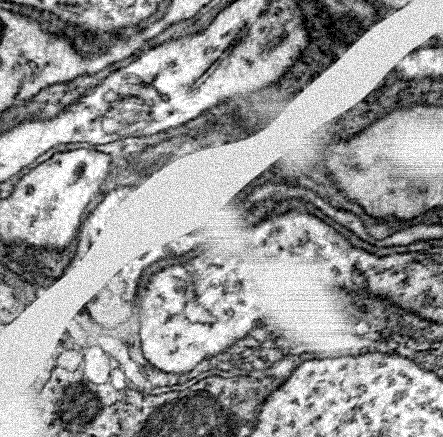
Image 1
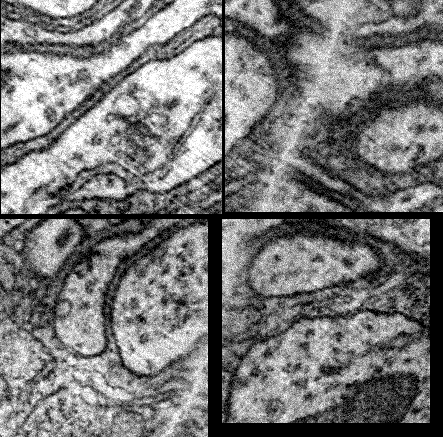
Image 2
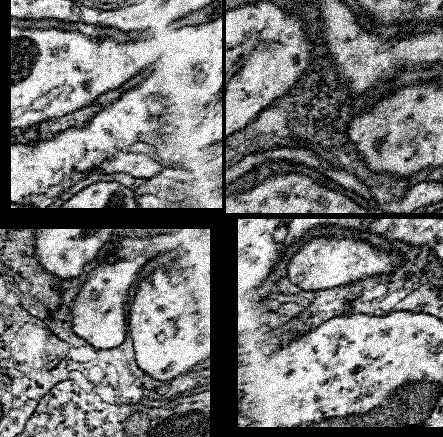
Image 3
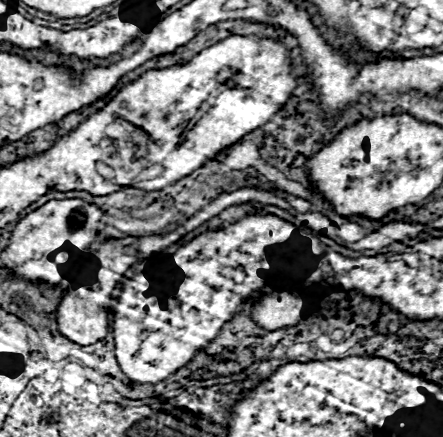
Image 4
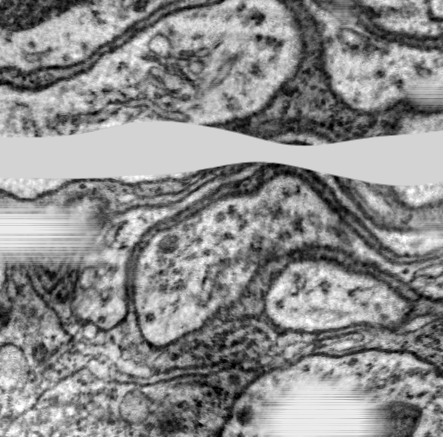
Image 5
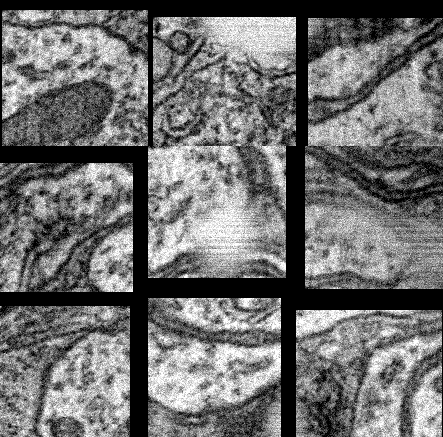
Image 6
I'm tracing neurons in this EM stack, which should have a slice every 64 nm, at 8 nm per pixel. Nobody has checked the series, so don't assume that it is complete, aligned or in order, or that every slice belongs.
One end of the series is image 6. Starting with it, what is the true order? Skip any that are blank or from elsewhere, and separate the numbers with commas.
6, 5, 2, 3, 4, 1

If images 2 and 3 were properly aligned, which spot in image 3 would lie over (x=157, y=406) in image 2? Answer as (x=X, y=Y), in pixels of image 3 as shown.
(x=167, y=402)

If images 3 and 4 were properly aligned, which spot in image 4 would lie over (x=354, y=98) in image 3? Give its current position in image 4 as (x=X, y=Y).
(x=325, y=135)

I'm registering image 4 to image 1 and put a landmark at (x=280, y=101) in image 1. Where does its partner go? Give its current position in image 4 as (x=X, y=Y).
(x=272, y=136)

